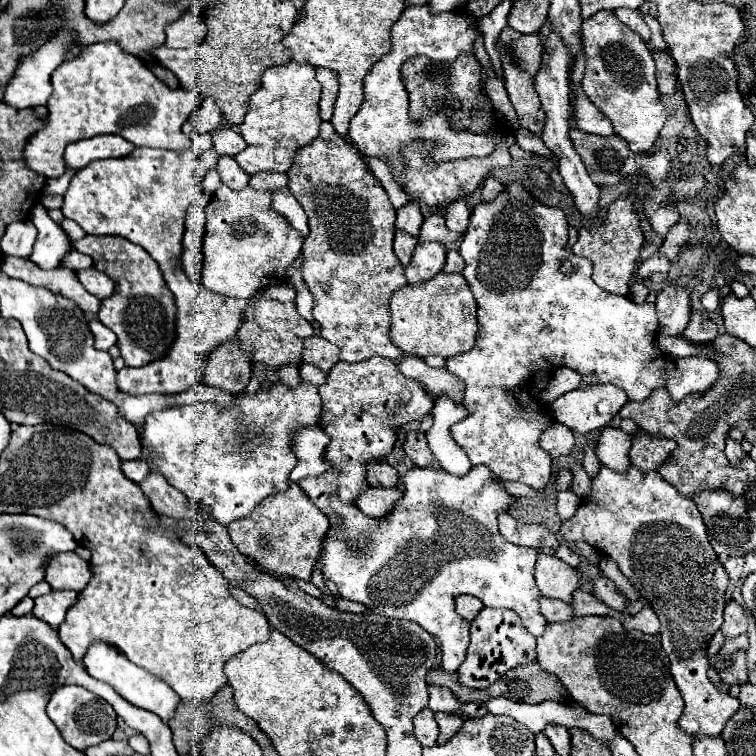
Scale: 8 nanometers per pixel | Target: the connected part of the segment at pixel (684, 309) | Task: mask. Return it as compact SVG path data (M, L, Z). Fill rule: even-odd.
M664 286L656 300L658 332L662 336L680 336L690 320L690 294L680 286Z

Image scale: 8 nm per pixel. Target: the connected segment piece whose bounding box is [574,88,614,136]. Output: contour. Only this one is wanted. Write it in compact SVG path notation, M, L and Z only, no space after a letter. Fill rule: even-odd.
M578 88L574 90L574 126L580 128L582 132L588 134L598 134L598 136L614 136L612 122L598 112L598 108L584 96L584 92Z

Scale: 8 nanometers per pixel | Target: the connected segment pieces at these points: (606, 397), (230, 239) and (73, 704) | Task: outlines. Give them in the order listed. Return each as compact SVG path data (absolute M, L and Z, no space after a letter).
M594 384L594 386L586 386L586 388L576 388L570 390L566 394L562 394L560 398L554 400L552 414L558 422L566 424L570 430L576 430L580 434L590 434L592 430L598 430L602 426L606 426L618 412L620 408L628 402L628 396L622 388L612 386L612 384Z
M220 186L210 204L206 206L206 234L204 234L204 286L216 294L230 298L252 298L256 292L272 286L286 284L286 270L290 264L300 258L302 252L302 236L290 222L272 210L272 192L254 190L250 186L242 190L230 190L228 186Z
M76 685L62 686L58 688L48 702L48 716L60 730L62 738L76 750L86 750L90 746L96 746L108 738L112 738L117 728L117 714L105 700L95 696L88 690L82 690Z

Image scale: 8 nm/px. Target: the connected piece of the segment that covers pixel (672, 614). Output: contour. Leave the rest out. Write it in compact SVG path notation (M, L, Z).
M602 466L600 472L592 478L592 490L590 490L590 494L582 499L581 504L576 510L576 514L574 514L568 522L562 522L558 536L562 536L562 540L564 540L566 544L574 544L574 542L578 542L578 540L584 540L584 542L588 542L590 546L594 546L596 550L600 550L604 556L612 558L612 560L618 564L618 568L622 570L622 574L632 582L632 586L634 586L634 588L638 590L638 594L642 596L642 600L646 600L646 602L650 604L650 608L656 612L656 616L658 616L658 620L660 620L660 636L662 636L660 642L662 642L662 648L664 648L664 652L668 654L668 660L670 660L670 674L672 674L672 678L674 678L674 682L676 682L676 686L678 686L678 690L680 690L680 694L682 694L682 698L684 698L684 714L682 714L682 718L680 718L680 728L686 730L688 734L704 734L704 736L712 736L712 738L714 738L714 736L720 736L720 732L722 732L722 728L724 728L728 716L732 716L732 712L736 712L736 708L740 708L738 698L734 698L734 696L728 694L728 692L722 692L718 686L714 686L714 684L708 680L708 674L706 674L708 668L710 668L708 658L706 658L706 648L708 648L712 636L716 634L716 630L722 626L722 612L724 612L724 606L726 606L728 572L724 570L724 566L720 564L720 560L718 560L714 548L712 548L710 542L708 542L706 526L704 526L704 522L702 522L702 518L700 518L700 512L698 512L696 504L692 502L692 498L682 496L672 484L668 484L668 482L666 482L660 474L656 474L656 472L642 472L642 470L634 468L634 466L630 466L626 472L614 472L614 470L606 468L606 466Z

